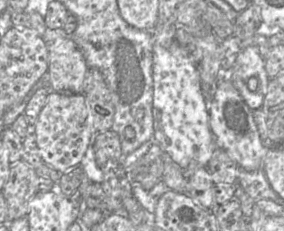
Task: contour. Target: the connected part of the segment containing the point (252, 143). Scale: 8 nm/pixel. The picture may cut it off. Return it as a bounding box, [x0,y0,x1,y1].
[208,79,268,171]

